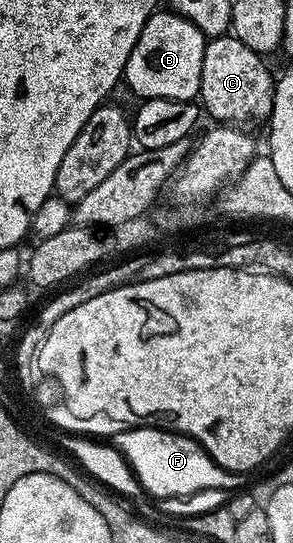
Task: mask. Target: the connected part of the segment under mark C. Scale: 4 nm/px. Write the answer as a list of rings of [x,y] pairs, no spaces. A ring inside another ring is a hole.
[[[223,36],[221,38],[209,39],[204,48],[204,64],[200,72],[200,106],[214,117],[213,121],[218,124],[246,124],[242,122],[265,123],[270,117],[274,107],[274,84],[275,75],[270,75],[266,67],[267,59],[257,54],[248,44],[244,44],[239,38]]]

